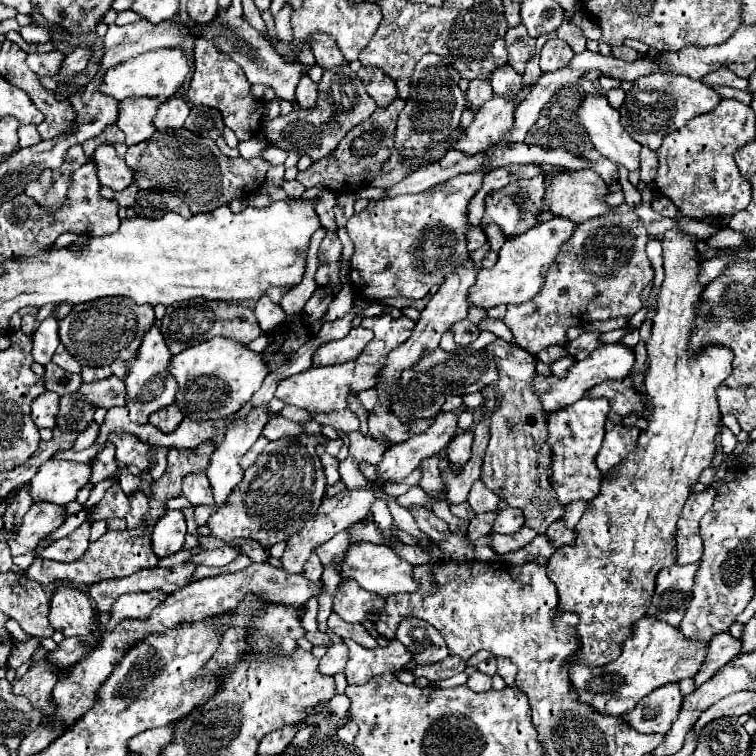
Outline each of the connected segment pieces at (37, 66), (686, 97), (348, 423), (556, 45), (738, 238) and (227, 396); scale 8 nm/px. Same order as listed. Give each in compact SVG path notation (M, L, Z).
M54 50L45 53L28 54L26 63L39 77L54 76L54 74L57 74L64 58L65 55L61 51Z
M648 74L638 78L632 90L626 94L626 100L620 106L620 118L624 130L636 138L642 146L650 150L660 148L660 142L672 130L678 130L688 120L698 114L710 112L720 102L720 96L714 88L704 86L700 80L692 80L688 76L666 76L666 74Z
M348 408L344 410L336 410L332 414L324 414L324 418L314 418L320 424L328 424L332 428L336 428L338 432L352 432L358 430L358 418L354 412L350 412Z
M548 40L540 54L540 68L542 72L554 72L566 68L574 58L572 48L564 40Z
M728 227L721 229L716 235L706 241L713 248L729 248L746 246L746 238L739 232Z
M216 336L176 354L172 360L170 374L180 384L176 404L180 406L182 414L190 420L200 422L218 420L222 416L238 412L242 404L248 402L262 386L262 380L266 378L268 370L264 370L264 362L260 362L260 356L248 346L234 342L232 338Z

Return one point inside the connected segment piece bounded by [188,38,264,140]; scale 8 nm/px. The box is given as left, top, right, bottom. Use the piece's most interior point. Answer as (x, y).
(218, 81)

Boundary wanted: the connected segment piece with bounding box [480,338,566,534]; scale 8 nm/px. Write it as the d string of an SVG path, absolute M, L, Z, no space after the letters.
M496 338L494 344L486 346L494 356L498 368L498 382L482 388L484 404L480 406L482 416L490 418L490 444L486 448L482 482L502 496L510 506L524 510L526 526L544 534L546 528L564 516L564 504L552 488L552 450L546 442L548 422L546 412L540 406L540 398L534 392L536 378L536 356L528 354L514 342Z

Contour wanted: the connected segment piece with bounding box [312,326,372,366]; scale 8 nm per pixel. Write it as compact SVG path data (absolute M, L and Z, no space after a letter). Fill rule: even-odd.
M360 326L352 328L346 338L318 346L312 356L312 362L314 366L336 366L336 364L350 362L360 354L360 350L364 350L370 338L372 338L372 330Z

